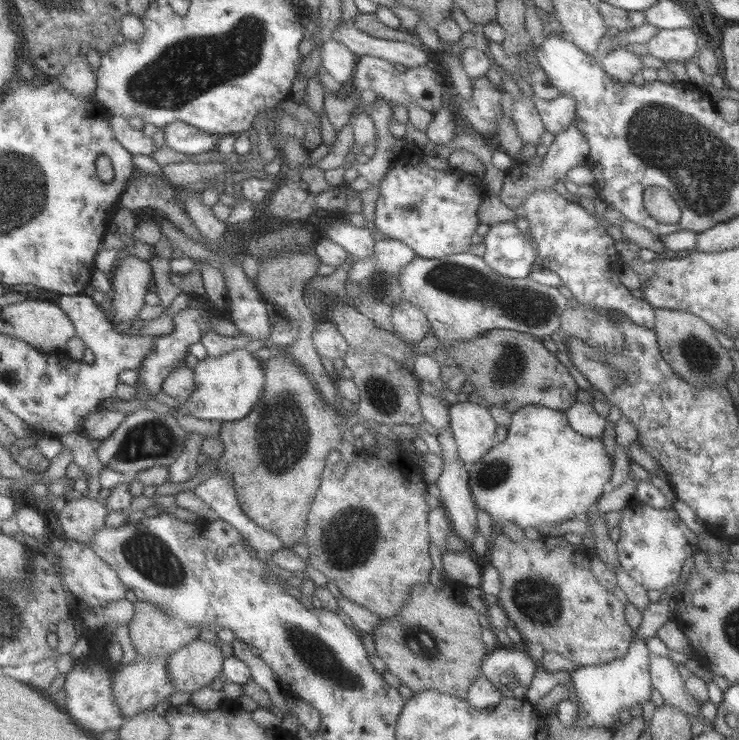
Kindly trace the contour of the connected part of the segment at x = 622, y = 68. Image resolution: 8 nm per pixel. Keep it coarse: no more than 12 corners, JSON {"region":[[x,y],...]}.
{"region":[[625,47],[602,53],[599,62],[614,80],[632,83],[644,67]]}

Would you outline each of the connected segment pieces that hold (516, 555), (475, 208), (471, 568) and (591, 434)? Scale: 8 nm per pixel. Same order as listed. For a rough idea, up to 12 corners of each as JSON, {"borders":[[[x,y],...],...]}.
{"borders":[[[564,537],[488,557],[525,643],[578,667],[622,658],[635,631]],[[406,152],[379,232],[423,258],[475,251],[483,178]],[[448,550],[443,566],[452,580],[483,584],[485,569],[470,552]],[[585,397],[564,413],[586,438],[601,438],[607,420]]]}

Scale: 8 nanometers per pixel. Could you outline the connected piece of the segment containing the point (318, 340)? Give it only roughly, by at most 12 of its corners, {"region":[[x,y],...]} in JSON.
{"region":[[319,320],[314,340],[329,359],[348,354],[351,344],[333,320]]}

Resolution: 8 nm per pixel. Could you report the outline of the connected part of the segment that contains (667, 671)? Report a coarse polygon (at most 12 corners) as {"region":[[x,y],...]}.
{"region":[[650,654],[653,687],[665,705],[703,718],[670,657]]}

